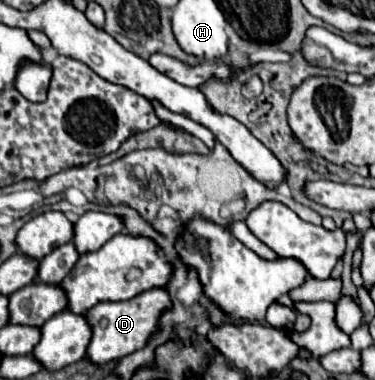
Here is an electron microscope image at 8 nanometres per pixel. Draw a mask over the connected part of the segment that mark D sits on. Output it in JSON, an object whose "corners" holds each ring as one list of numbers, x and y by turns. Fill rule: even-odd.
{"corners":[[153,288,149,292,141,292,131,300,123,300,123,302,101,302,97,306,93,306,85,318,91,326,91,342,87,346,87,354,85,358,91,364,107,364,113,362,117,358,123,358,139,348,143,348,149,340,149,336,155,332,157,328,157,318,161,316,161,312,165,308,171,306,171,298,163,288]]}

